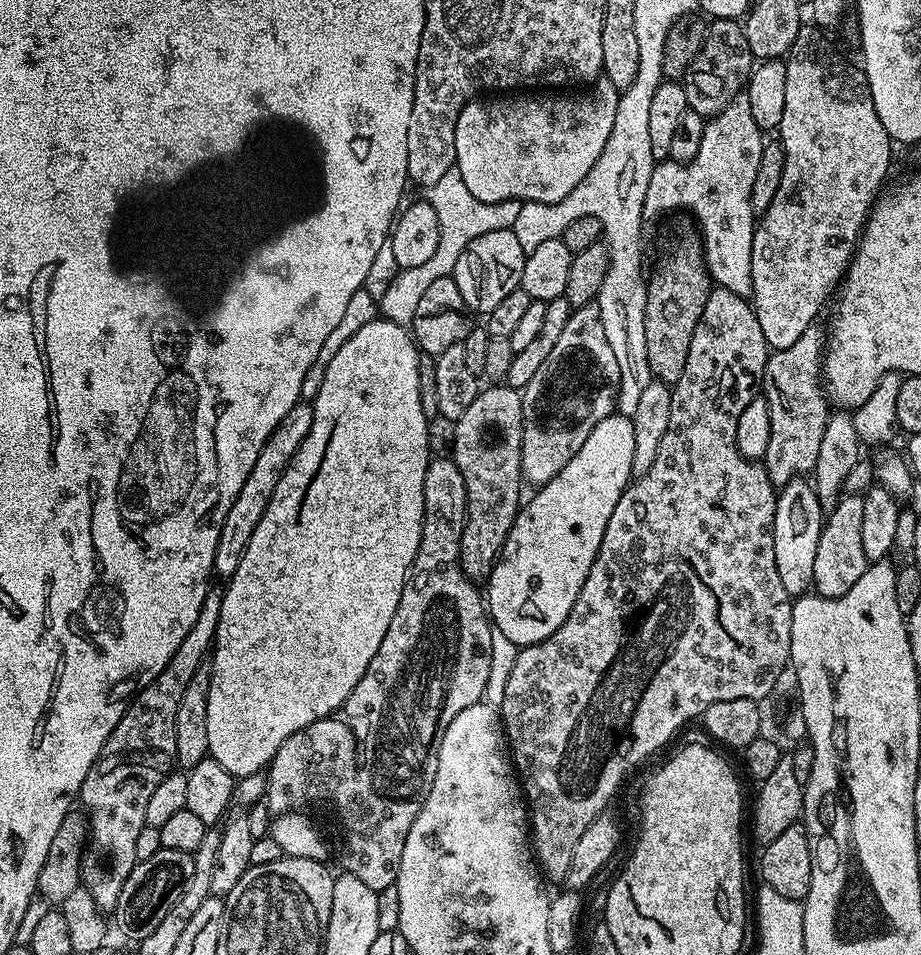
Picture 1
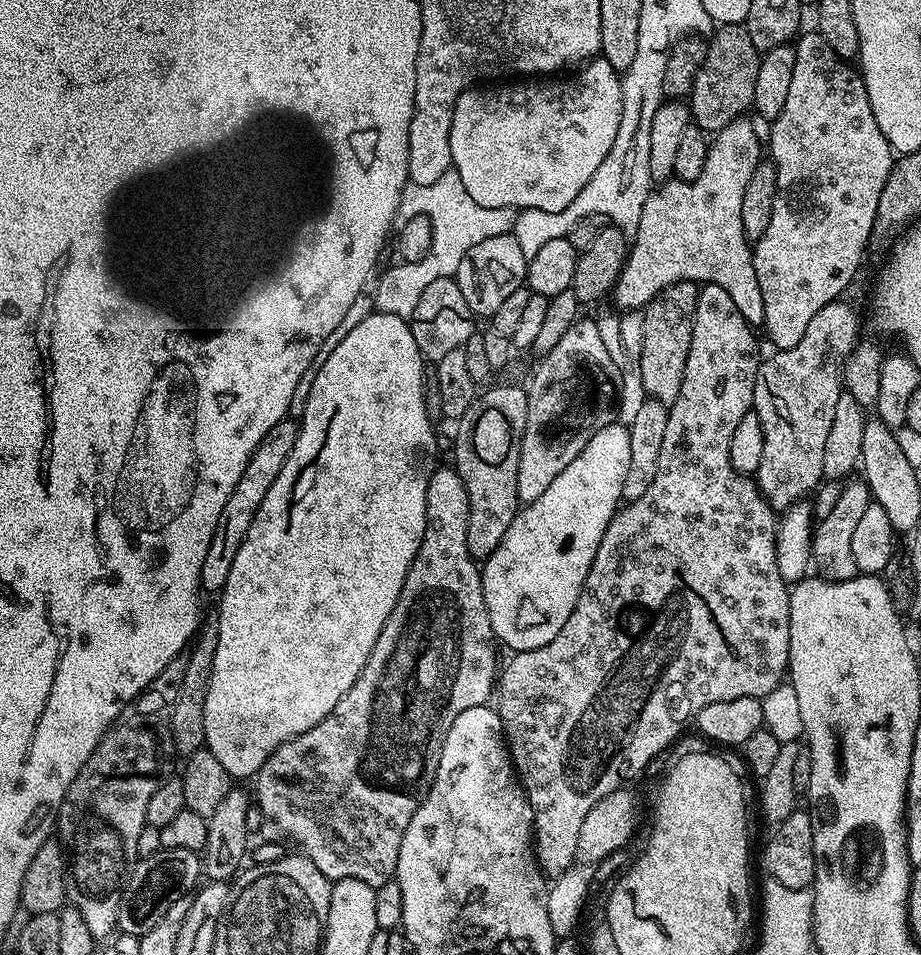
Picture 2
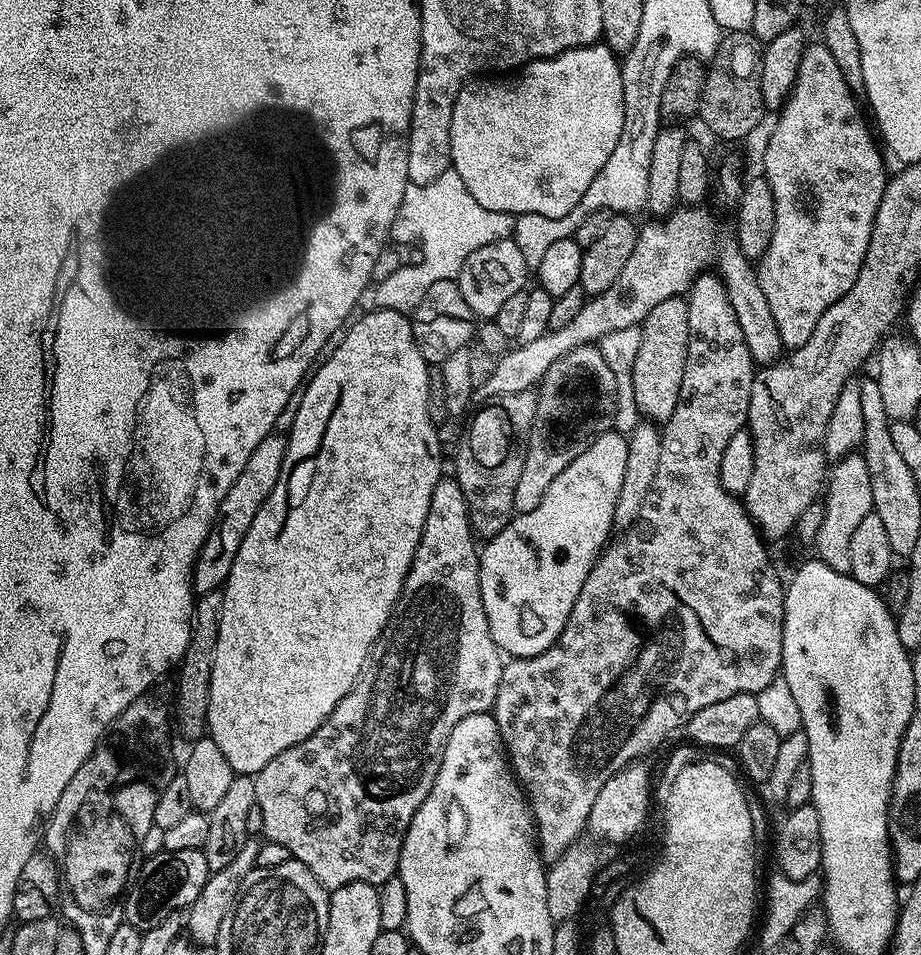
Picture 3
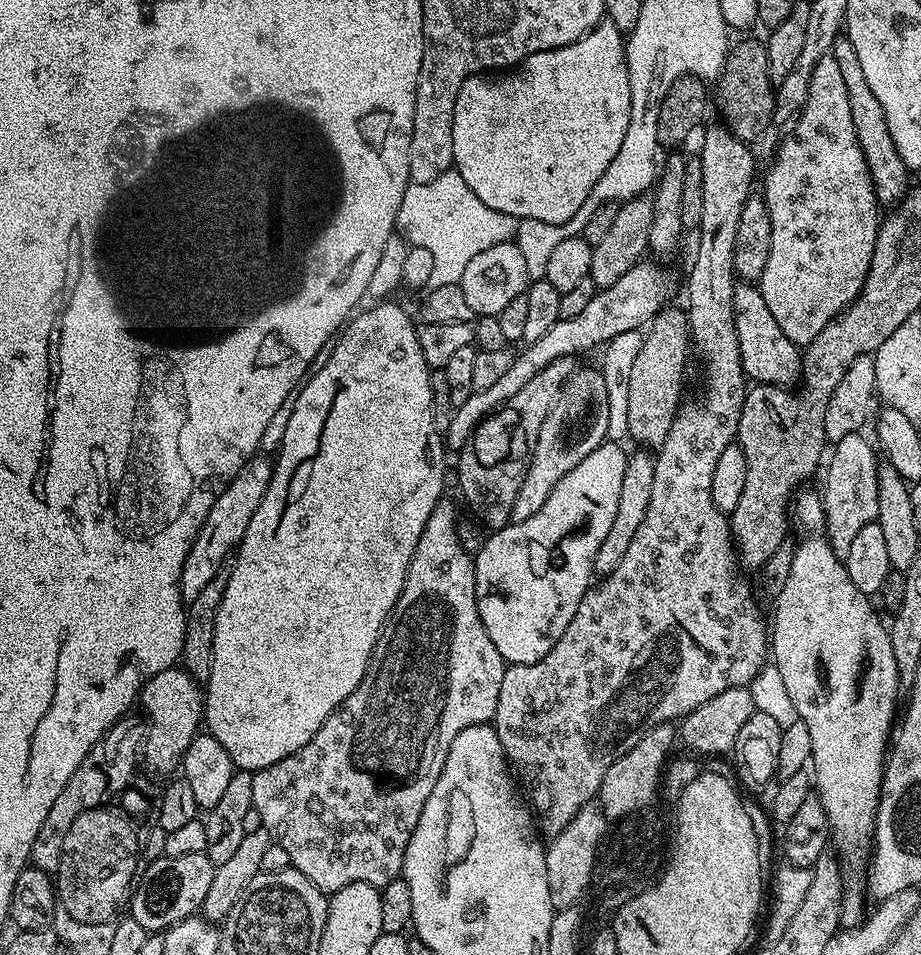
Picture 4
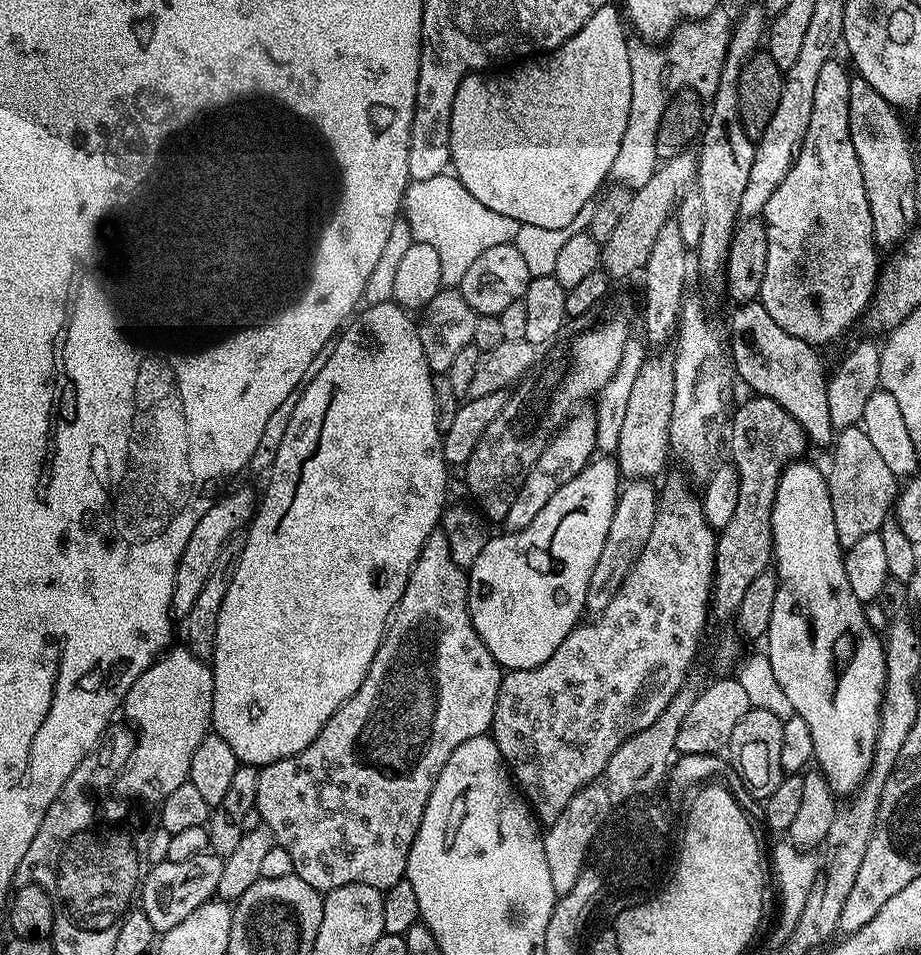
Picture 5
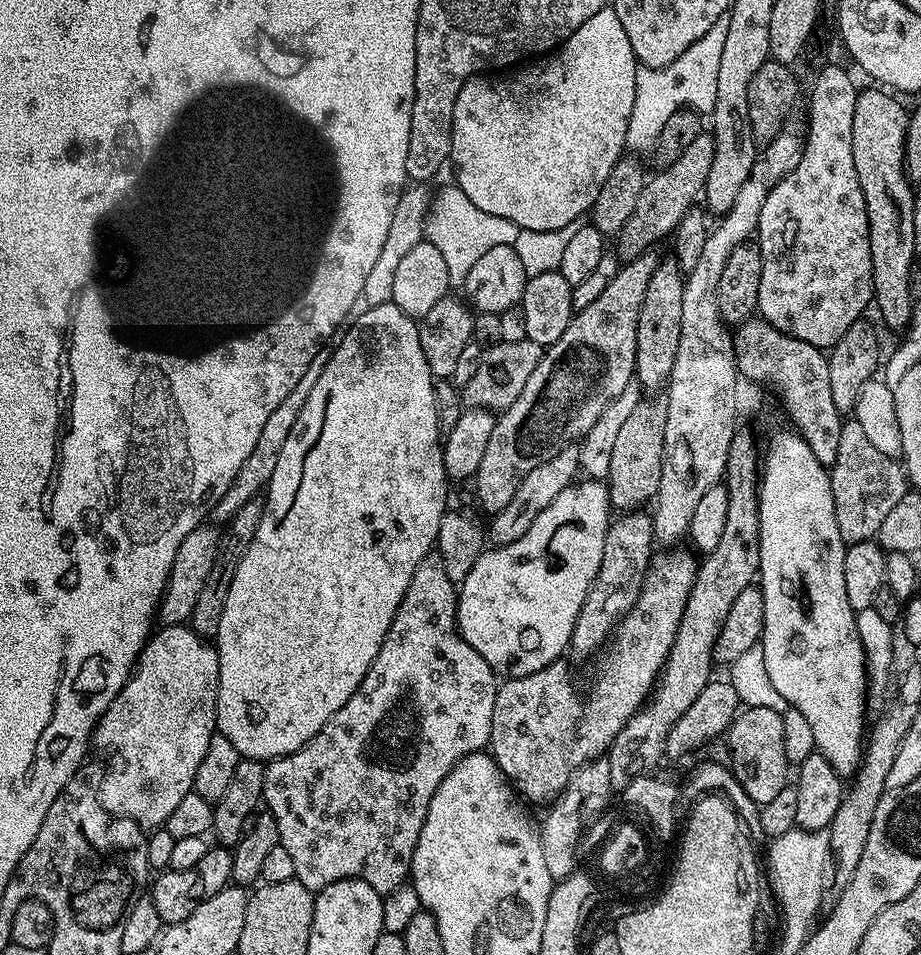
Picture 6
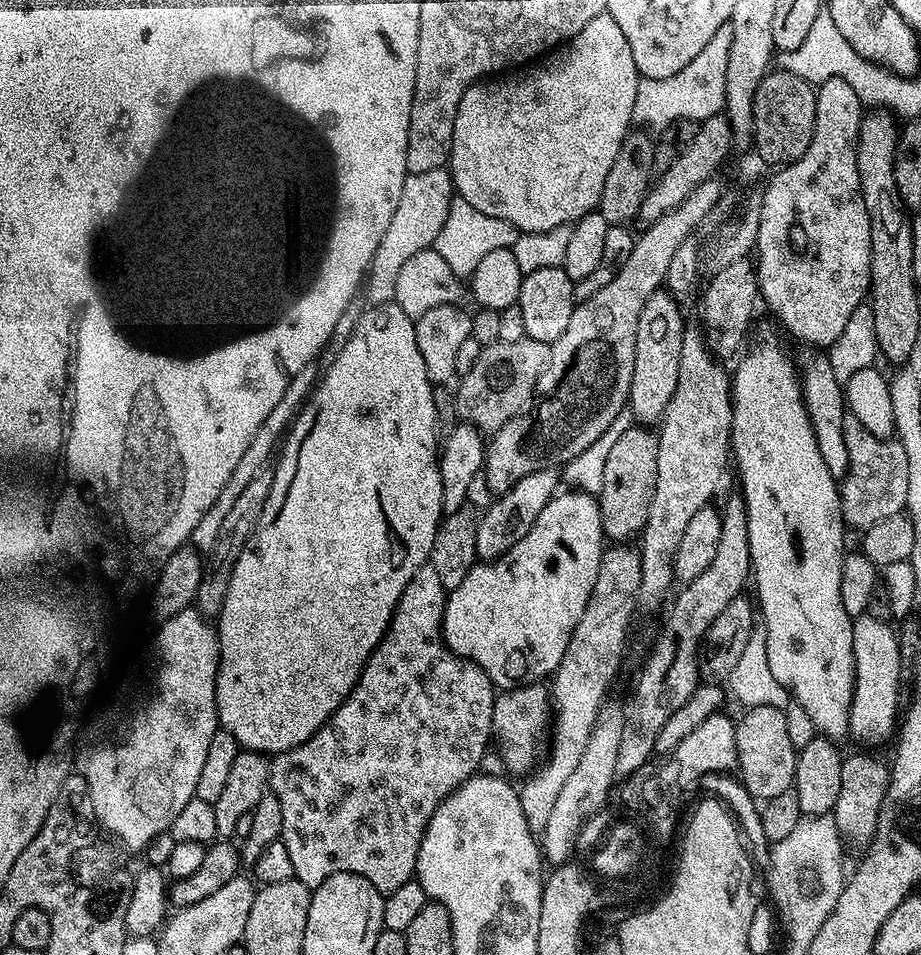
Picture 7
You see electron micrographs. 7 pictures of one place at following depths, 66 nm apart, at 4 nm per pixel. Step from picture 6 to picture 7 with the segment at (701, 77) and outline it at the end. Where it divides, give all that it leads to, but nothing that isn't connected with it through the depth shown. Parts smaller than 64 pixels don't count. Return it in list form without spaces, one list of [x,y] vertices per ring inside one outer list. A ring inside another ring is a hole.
[[[726,23],[714,33],[714,38],[706,42],[706,47],[678,74],[670,78],[638,82],[638,94],[634,94],[633,125],[645,129],[663,130],[679,120],[702,121],[711,116],[719,116],[724,111],[726,98],[726,58],[730,58],[731,23]]]

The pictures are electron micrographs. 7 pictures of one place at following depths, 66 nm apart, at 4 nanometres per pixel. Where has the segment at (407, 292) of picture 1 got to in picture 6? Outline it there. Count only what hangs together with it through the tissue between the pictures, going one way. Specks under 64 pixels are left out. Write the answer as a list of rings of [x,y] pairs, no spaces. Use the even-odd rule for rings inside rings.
[[[458,186],[444,188],[431,197],[431,208],[428,210],[426,239],[438,248],[446,258],[447,273],[452,286],[463,285],[466,274],[470,274],[474,262],[482,258],[494,246],[515,245],[520,228],[510,222],[510,218],[498,218],[498,214],[486,214],[486,210],[474,206],[470,198]]]

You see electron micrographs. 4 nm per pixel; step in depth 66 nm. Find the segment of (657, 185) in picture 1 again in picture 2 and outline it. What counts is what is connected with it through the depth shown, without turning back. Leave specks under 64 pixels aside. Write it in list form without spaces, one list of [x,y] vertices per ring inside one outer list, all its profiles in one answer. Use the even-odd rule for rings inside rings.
[[[748,118],[730,122],[730,126],[711,137],[706,164],[702,166],[702,174],[698,174],[698,178],[665,180],[648,193],[646,206],[642,206],[642,218],[638,218],[638,230],[630,240],[624,268],[616,279],[614,297],[621,313],[643,310],[659,292],[691,280],[700,286],[722,286],[722,290],[730,294],[734,306],[738,306],[738,314],[742,314],[748,324],[763,325],[766,309],[762,303],[762,290],[758,290],[758,274],[754,274],[753,245],[742,230],[742,194],[746,194],[746,186],[750,186],[750,174],[754,174],[762,162],[760,148],[762,152],[762,136],[752,129]]]

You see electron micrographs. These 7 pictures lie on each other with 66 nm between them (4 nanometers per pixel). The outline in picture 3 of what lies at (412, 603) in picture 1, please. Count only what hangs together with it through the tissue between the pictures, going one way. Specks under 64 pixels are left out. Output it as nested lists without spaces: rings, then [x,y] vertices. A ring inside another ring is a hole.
[[[441,478],[438,486],[434,486],[434,494],[430,494],[430,510],[426,514],[426,526],[422,526],[422,538],[418,542],[418,550],[414,550],[414,558],[410,562],[410,570],[406,574],[404,588],[400,592],[400,597],[396,605],[392,607],[390,618],[386,626],[380,632],[376,644],[372,648],[368,661],[364,664],[359,678],[354,682],[354,686],[334,706],[332,713],[298,746],[290,746],[290,750],[282,750],[278,758],[271,762],[266,762],[262,770],[256,773],[254,779],[254,794],[256,804],[262,810],[262,826],[264,827],[262,836],[269,844],[286,846],[291,859],[302,862],[314,878],[326,889],[341,888],[350,882],[366,882],[367,884],[382,885],[391,876],[397,875],[400,867],[400,851],[406,838],[406,830],[422,802],[426,802],[426,794],[436,781],[436,775],[442,762],[442,754],[446,750],[446,742],[453,732],[454,726],[462,722],[470,714],[487,712],[496,703],[498,694],[498,682],[502,682],[502,670],[506,660],[500,648],[494,642],[490,634],[490,626],[486,622],[486,610],[482,606],[482,590],[480,589],[480,554],[478,551],[478,540],[472,530],[472,523],[468,517],[468,503],[462,494],[462,486],[454,478]]]

